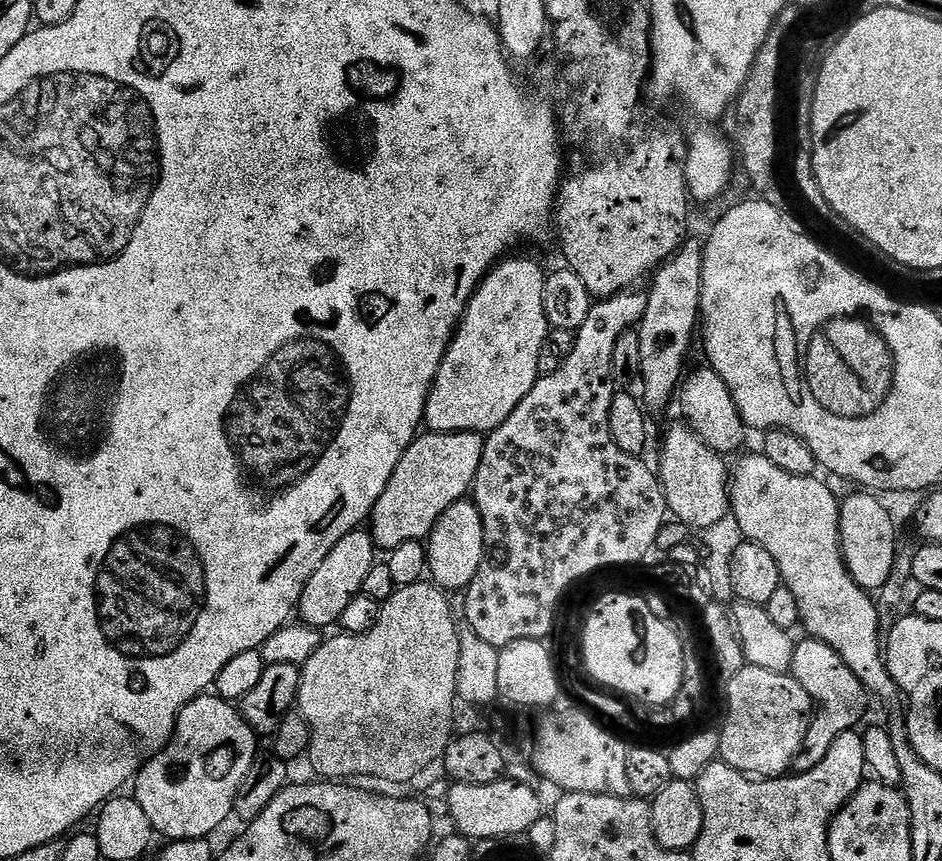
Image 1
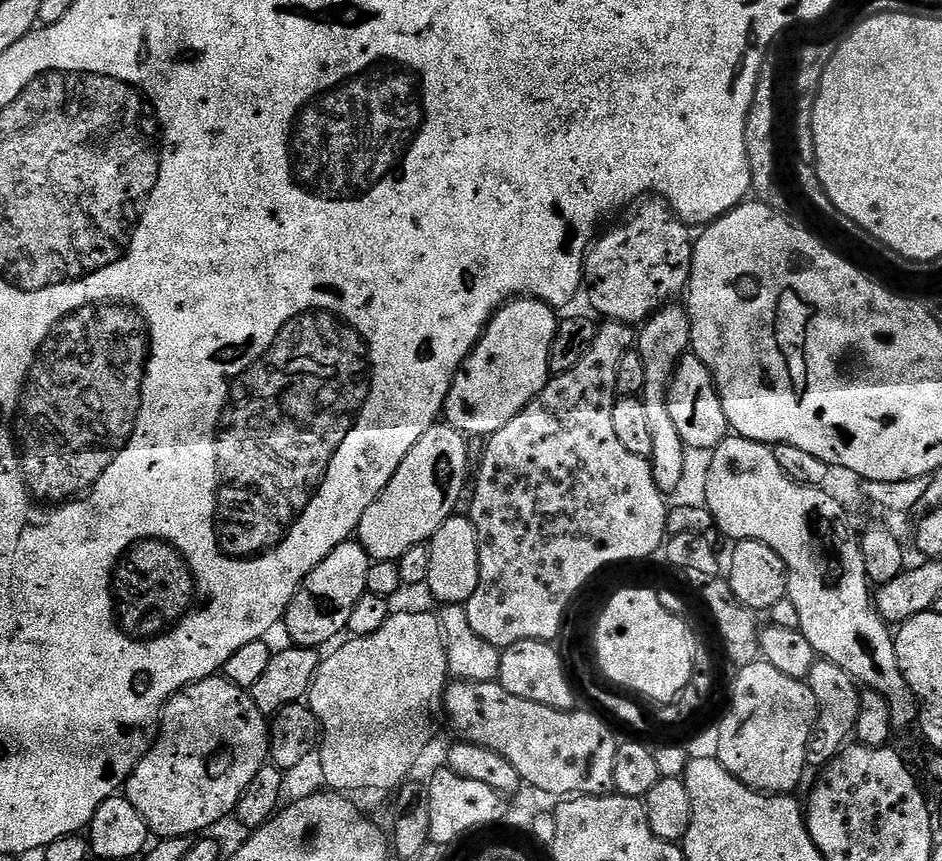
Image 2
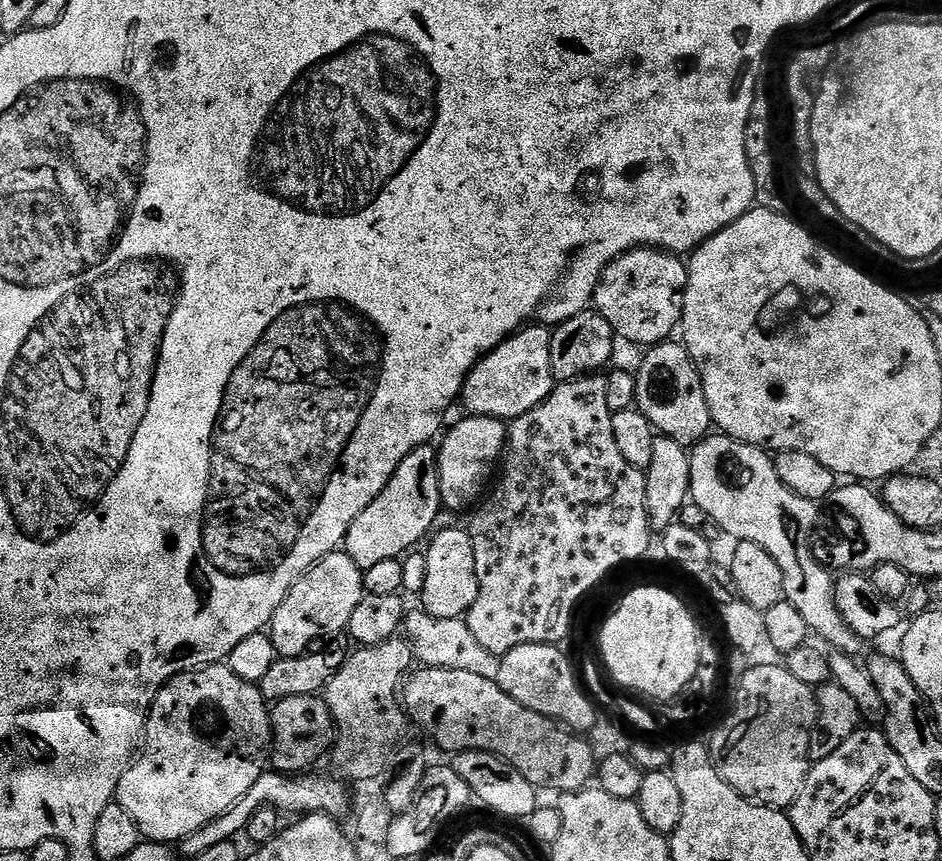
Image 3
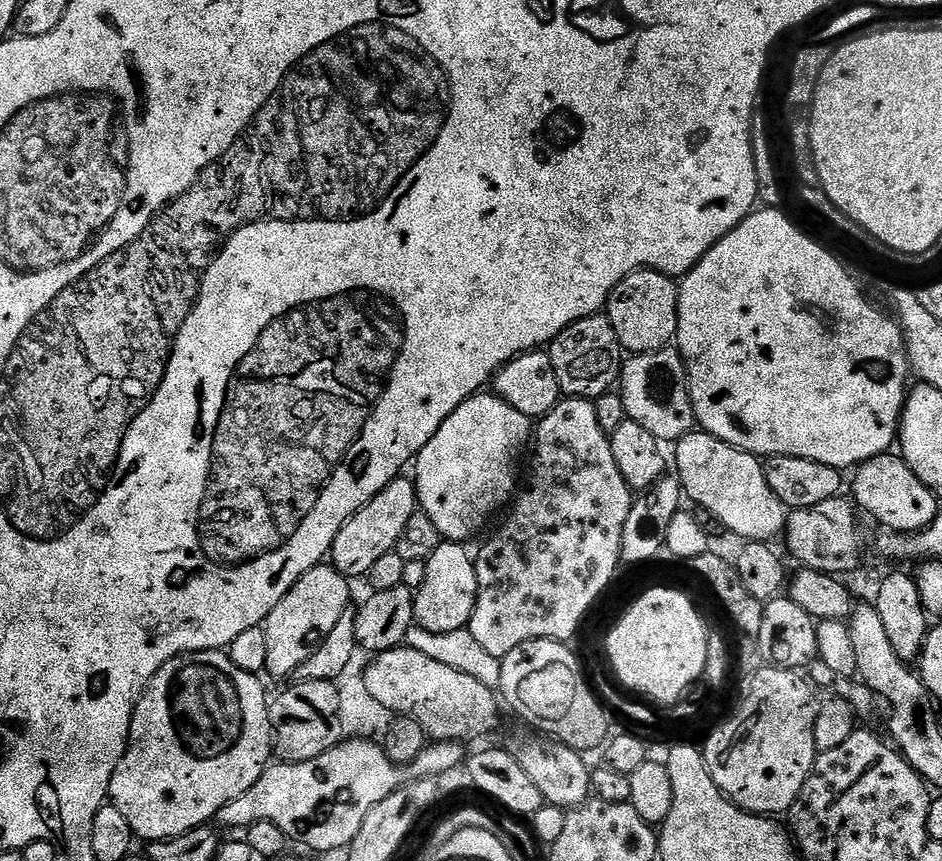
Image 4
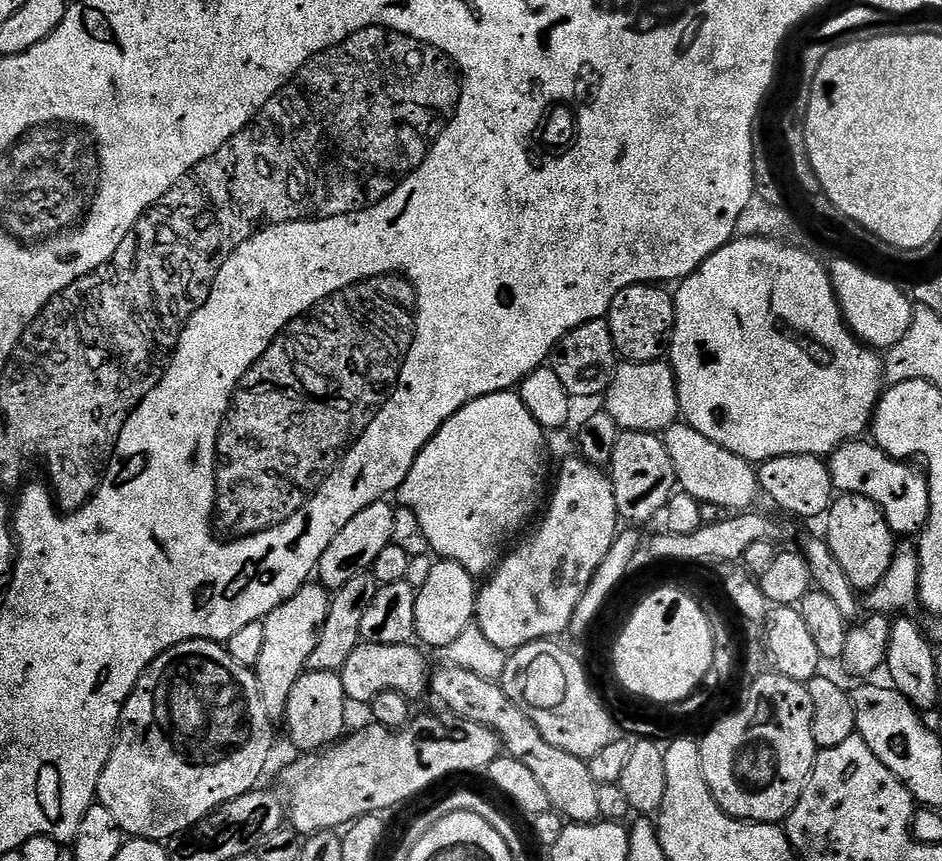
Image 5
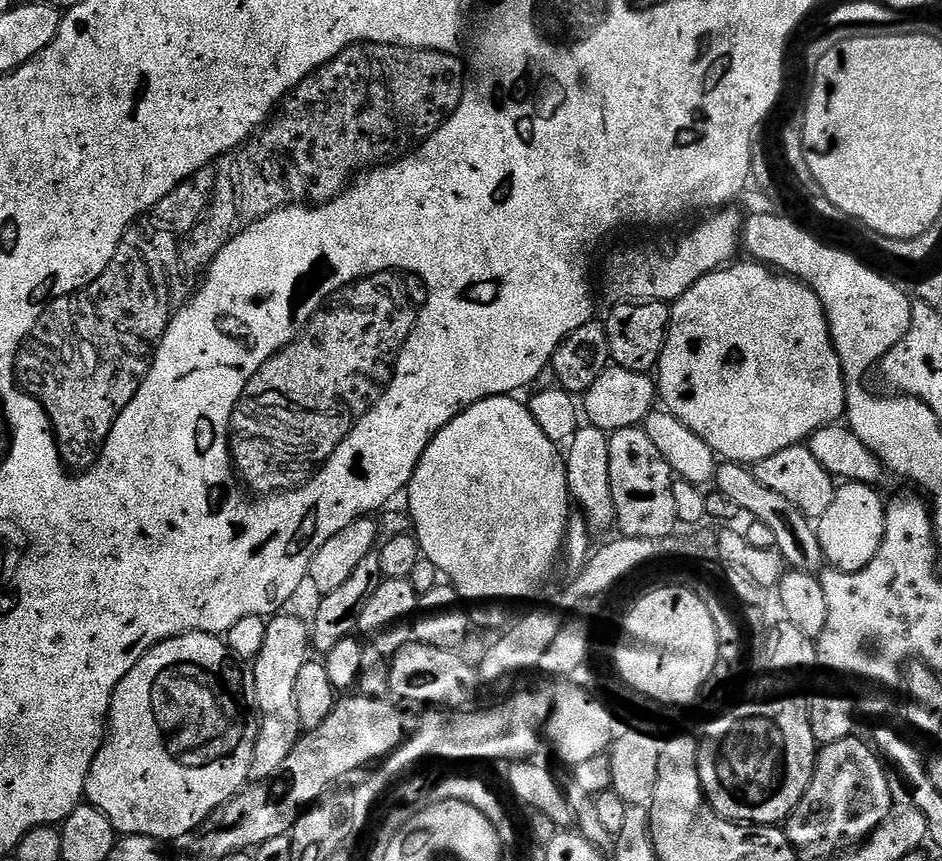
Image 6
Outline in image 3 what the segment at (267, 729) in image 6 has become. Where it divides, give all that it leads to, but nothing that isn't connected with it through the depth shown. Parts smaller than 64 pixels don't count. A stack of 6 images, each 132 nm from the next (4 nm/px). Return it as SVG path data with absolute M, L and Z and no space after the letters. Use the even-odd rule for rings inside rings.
M343 550L329 551L310 571L301 576L300 581L291 588L278 610L274 614L270 625L270 635L274 642L277 657L303 656L313 647L315 640L323 636L332 636L335 632L343 633L350 622L350 614L358 607L358 602L366 595L364 590L364 573Z

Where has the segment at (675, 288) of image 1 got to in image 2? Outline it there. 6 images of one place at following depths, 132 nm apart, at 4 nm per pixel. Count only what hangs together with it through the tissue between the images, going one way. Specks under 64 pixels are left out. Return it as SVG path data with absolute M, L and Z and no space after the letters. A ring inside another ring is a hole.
M673 302L655 312L638 332L638 351L642 358L642 367L646 369L646 386L642 399L646 406L650 435L654 442L650 463L654 482L665 494L671 494L683 482L689 456L682 442L682 434L678 434L678 429L670 418L668 405L668 387L672 375L676 373L678 362L689 351L692 343L692 323L688 317L687 307L680 305L679 308L678 305L679 303Z

